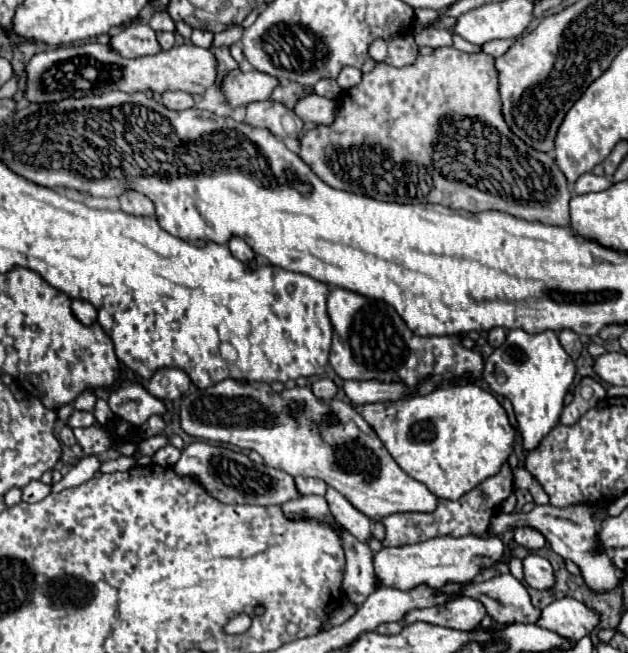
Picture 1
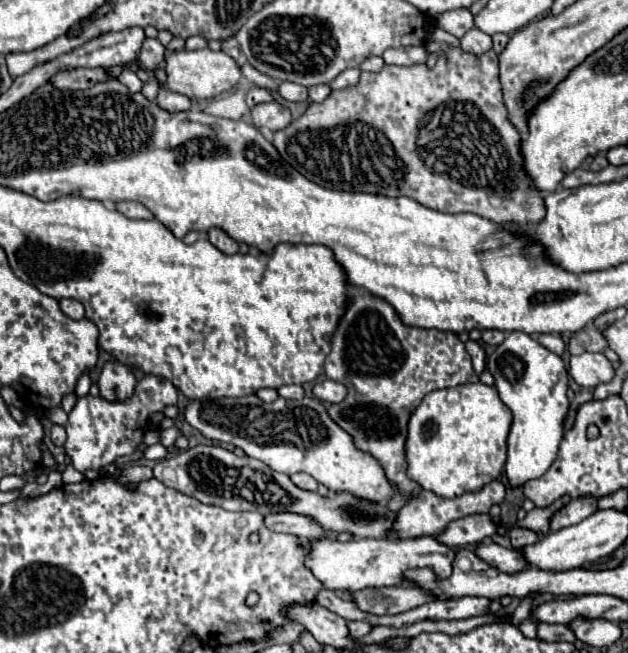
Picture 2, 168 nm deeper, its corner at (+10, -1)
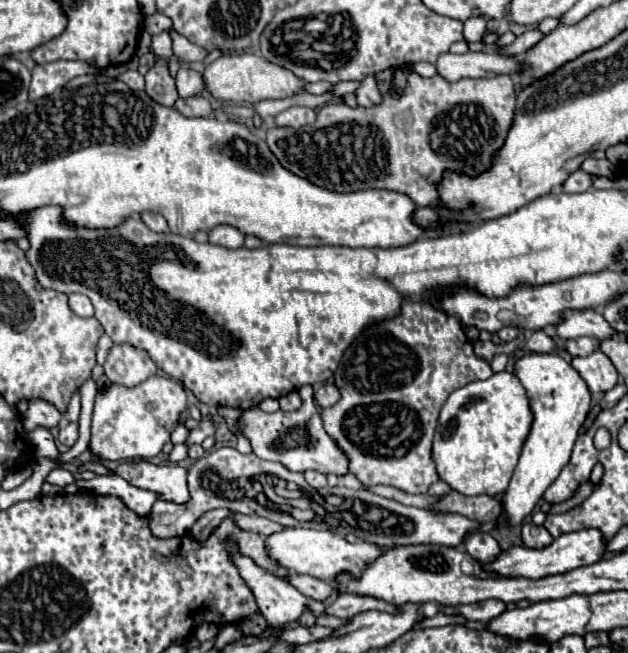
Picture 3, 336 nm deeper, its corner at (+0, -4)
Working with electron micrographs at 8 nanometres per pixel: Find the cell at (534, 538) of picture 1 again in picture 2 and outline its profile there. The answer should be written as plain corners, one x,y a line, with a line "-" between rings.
513,527
511,531
509,531
509,539
511,539
511,545
515,547
515,549
521,549
521,547
525,547
525,545
533,545
537,539
539,539
539,535
535,533
535,531
531,531
531,529
523,529
523,527

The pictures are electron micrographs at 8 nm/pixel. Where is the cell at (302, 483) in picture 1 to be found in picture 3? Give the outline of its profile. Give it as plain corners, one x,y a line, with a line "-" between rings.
307,470
307,472
305,472
305,480
307,480
307,484
313,486
315,490
327,486
327,478
325,478
323,474
319,474
319,472
313,472
313,470

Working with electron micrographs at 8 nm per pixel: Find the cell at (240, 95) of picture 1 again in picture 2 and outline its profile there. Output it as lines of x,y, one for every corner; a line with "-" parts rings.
281,83
279,87
279,95
287,101
307,101
309,99
309,89
303,87
303,85
297,85
297,83

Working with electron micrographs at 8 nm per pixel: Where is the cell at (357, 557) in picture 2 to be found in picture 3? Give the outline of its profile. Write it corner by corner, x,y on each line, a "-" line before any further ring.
287,528
287,532
267,536
267,548
271,556
275,556
275,560
279,560
279,564
283,564
285,568
297,574
315,576
325,582
335,582
339,574
351,574
359,578
363,570
385,552
383,548
363,540
351,544
341,536
335,536
333,532
319,532
319,530
305,530
305,528

